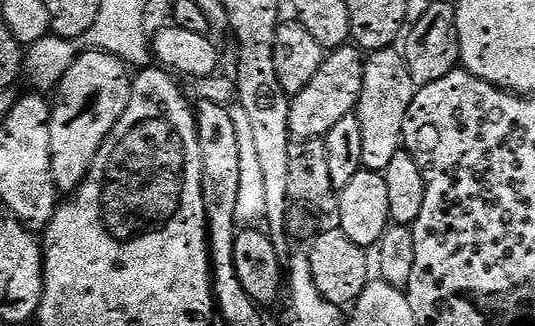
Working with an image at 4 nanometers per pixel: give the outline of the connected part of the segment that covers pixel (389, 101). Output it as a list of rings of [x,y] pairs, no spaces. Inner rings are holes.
[[[397,48],[375,49],[366,57],[364,67],[364,87],[360,91],[360,99],[356,116],[360,123],[360,135],[364,144],[360,159],[363,169],[374,173],[385,174],[388,163],[403,148],[402,132],[408,115],[408,107],[412,107],[412,99],[416,86],[408,71],[408,63]]]

